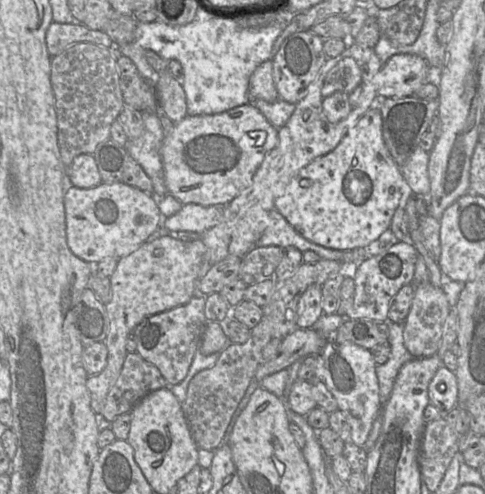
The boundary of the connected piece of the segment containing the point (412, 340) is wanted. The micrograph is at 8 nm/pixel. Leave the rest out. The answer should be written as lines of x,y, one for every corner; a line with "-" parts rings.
430,282
414,287
410,311
404,321
403,341
415,358
437,354
450,305
440,287

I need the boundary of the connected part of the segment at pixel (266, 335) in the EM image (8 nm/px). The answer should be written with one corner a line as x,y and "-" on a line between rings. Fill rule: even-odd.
263,316
251,329
251,335
245,343
228,344
220,352
214,366
199,371
191,379
182,410
192,438
200,449
215,451
223,443
233,414
262,362
262,351
272,338
273,320

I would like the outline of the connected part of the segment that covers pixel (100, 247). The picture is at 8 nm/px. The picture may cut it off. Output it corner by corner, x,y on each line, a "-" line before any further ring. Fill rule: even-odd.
102,182
89,189
67,185
64,208
68,247
73,254
89,263
133,253
162,225
158,198
123,182

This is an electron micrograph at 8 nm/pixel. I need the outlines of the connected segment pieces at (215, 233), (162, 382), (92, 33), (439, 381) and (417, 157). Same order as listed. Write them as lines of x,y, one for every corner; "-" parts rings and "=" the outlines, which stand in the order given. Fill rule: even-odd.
353,41
347,42
346,49
340,55
326,59
318,76
308,86
306,96
296,104
287,123
278,129
278,142
264,158
251,184
225,205
221,221
201,234
201,240
206,247
205,260
214,265
229,256
243,257
250,250
258,247
257,242
268,226
269,214
275,209
275,199
283,193
286,186
302,168
306,167
307,163
319,155
331,152
357,120
378,102
374,78
383,64
373,48
-
348,57
353,58
361,70
361,93
349,115
337,123
331,123
323,110
324,98
321,90
331,68
=
138,352
128,353
118,379
107,394
101,415
108,421
114,421
118,416
131,412
146,395
164,387
168,384
156,366
143,359
=
53,21
46,32
46,45
51,57
80,42
94,43
107,48
114,45
104,31
92,30
84,24
74,25
=
440,366
428,385
429,404
446,415
458,404
458,384
454,372
=
415,148
406,163
400,167
404,180
409,184
415,196
427,196
430,192
428,177
429,152

